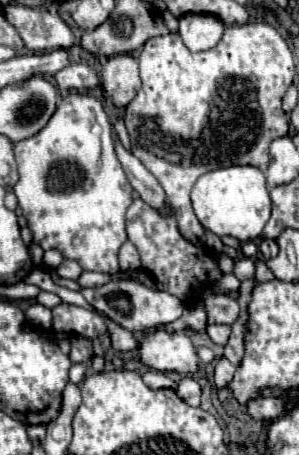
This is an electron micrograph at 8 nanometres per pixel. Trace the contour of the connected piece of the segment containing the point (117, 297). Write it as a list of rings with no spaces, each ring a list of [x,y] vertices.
[[[44,265],[42,269],[50,273],[50,277],[52,277],[52,281],[56,285],[80,291],[90,305],[94,305],[100,313],[104,313],[106,317],[110,317],[112,321],[116,321],[118,325],[122,325],[130,333],[146,333],[150,329],[158,329],[158,327],[166,325],[166,323],[170,323],[170,321],[176,321],[182,315],[182,311],[184,311],[184,303],[178,297],[174,297],[174,295],[170,295],[166,291],[150,289],[150,287],[138,283],[138,281],[110,281],[110,283],[106,283],[102,287],[92,287],[90,289],[90,287],[82,287],[74,279],[60,277],[48,265]]]

